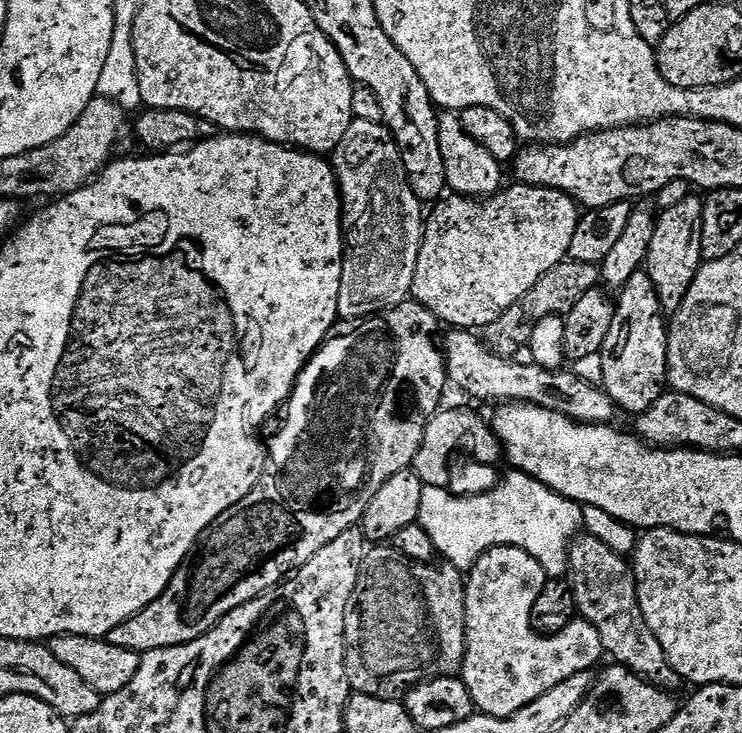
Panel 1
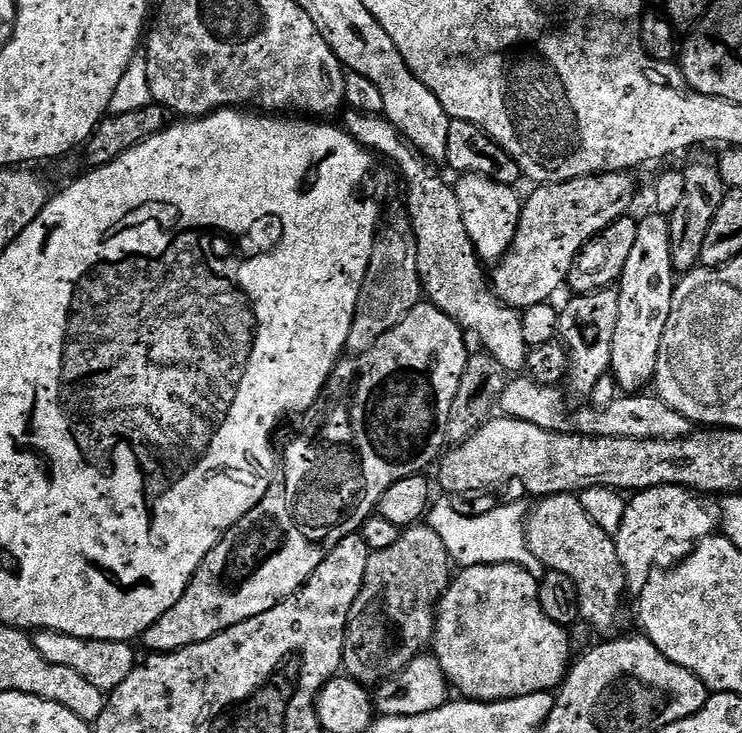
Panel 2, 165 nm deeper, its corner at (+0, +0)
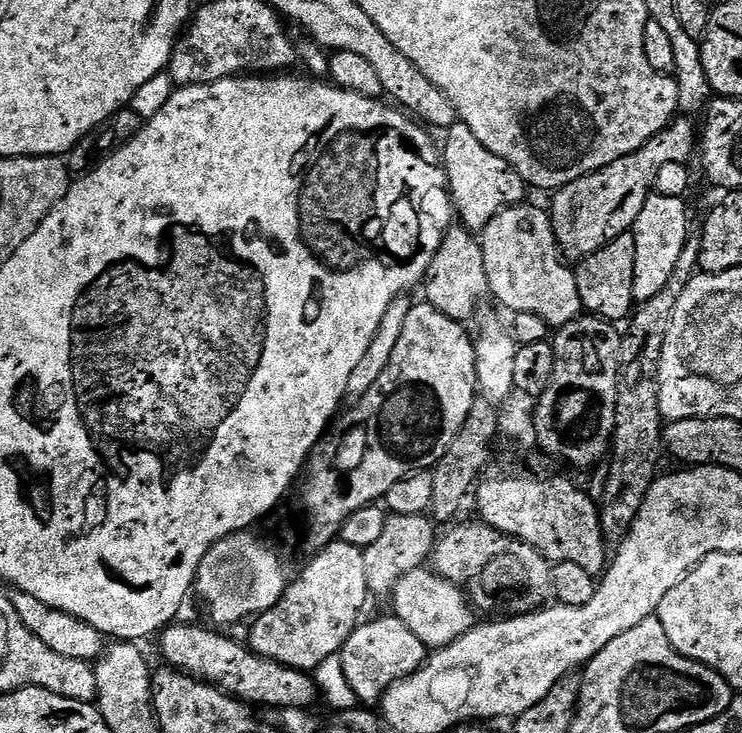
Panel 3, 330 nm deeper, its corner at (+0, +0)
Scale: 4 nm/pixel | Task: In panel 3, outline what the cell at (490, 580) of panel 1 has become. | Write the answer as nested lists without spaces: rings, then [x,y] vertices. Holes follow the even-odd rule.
[[[424,568],[407,572],[396,583],[390,600],[396,603],[394,608],[396,617],[424,643],[425,649],[428,650],[444,648],[454,643],[459,636],[465,636],[474,626],[473,609],[461,589]]]

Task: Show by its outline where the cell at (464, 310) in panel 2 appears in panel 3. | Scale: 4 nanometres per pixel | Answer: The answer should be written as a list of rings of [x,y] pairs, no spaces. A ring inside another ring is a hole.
[[[456,226],[456,229],[449,229],[445,233],[444,240],[423,278],[423,288],[425,303],[434,306],[451,320],[464,324],[473,316],[480,298],[488,292],[488,279],[479,243],[467,229]]]

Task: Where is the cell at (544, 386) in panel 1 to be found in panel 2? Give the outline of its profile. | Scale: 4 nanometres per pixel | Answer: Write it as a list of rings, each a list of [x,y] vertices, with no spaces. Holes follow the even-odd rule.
[[[512,378],[505,383],[504,391],[500,393],[500,398],[498,401],[498,408],[501,413],[505,416],[510,416],[514,420],[521,420],[522,422],[530,422],[534,426],[542,426],[542,430],[550,430],[551,432],[572,432],[573,429],[581,436],[613,436],[615,440],[618,438],[638,438],[639,440],[677,440],[683,436],[691,436],[694,431],[694,425],[691,420],[685,418],[682,414],[678,414],[678,410],[674,410],[670,406],[666,406],[666,402],[662,402],[660,397],[655,394],[649,394],[649,396],[644,396],[648,394],[620,394],[617,400],[612,400],[608,405],[605,406],[604,412],[599,412],[596,408],[580,408],[576,413],[573,414],[572,420],[568,417],[568,400],[559,391],[559,387],[550,384],[539,384],[537,380],[531,378],[525,378],[525,380],[516,380],[520,378]]]

